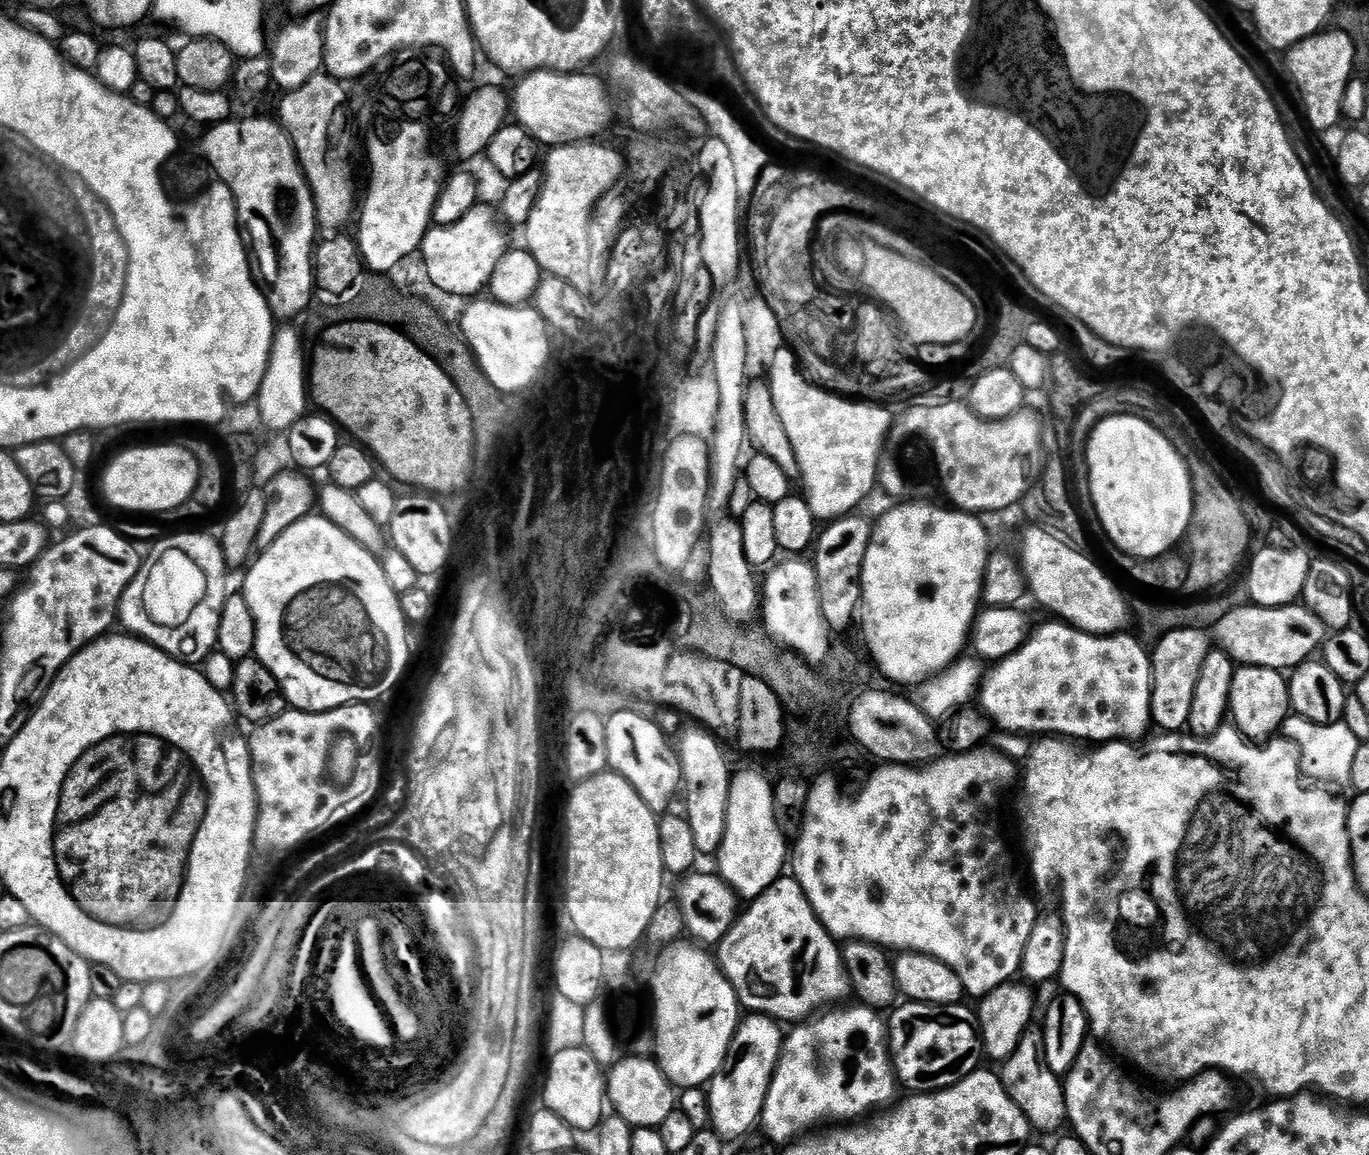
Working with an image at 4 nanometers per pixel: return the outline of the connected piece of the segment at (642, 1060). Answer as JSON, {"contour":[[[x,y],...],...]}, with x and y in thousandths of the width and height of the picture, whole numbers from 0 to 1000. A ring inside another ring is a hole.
{"contour":[[[459,913],[457,918],[451,917],[446,922],[443,932],[443,952],[446,958],[447,956],[450,958],[448,959],[449,965],[454,966],[462,977],[481,977],[486,968],[495,959],[495,945],[487,930],[478,917],[464,913]]]}

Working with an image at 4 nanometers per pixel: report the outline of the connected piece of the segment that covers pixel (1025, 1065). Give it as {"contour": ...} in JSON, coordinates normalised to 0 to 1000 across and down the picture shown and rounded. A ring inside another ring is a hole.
{"contour":[[[757,888],[752,889],[748,894],[747,902],[744,902],[744,909],[741,909],[741,913],[738,913],[738,916],[733,919],[731,925],[733,926],[730,926],[729,931],[731,937],[733,938],[735,947],[738,947],[744,961],[749,965],[751,972],[755,977],[757,981],[771,979],[774,981],[775,979],[774,977],[778,976],[780,969],[779,951],[775,932],[771,932],[770,926],[767,926],[764,919],[762,893]]]}

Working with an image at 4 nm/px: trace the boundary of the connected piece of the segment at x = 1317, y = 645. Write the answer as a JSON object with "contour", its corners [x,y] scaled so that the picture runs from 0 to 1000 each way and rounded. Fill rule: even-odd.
{"contour":[[[912,521],[898,528],[898,532],[891,537],[890,544],[892,547],[888,554],[892,562],[899,562],[903,554],[901,568],[904,572],[936,580],[946,580],[950,575],[958,572],[965,564],[969,553],[967,539],[950,521],[938,526],[923,526]]]}

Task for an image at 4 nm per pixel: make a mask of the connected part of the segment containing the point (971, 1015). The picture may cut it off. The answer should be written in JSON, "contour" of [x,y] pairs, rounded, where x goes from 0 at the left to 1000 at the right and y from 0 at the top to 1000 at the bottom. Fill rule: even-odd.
{"contour":[[[660,868],[654,874],[647,883],[649,891],[649,909],[652,912],[652,923],[654,934],[669,947],[687,945],[690,942],[695,942],[703,933],[717,924],[716,917],[720,917],[719,900],[716,897],[716,885],[712,875],[700,869],[671,869]]]}

